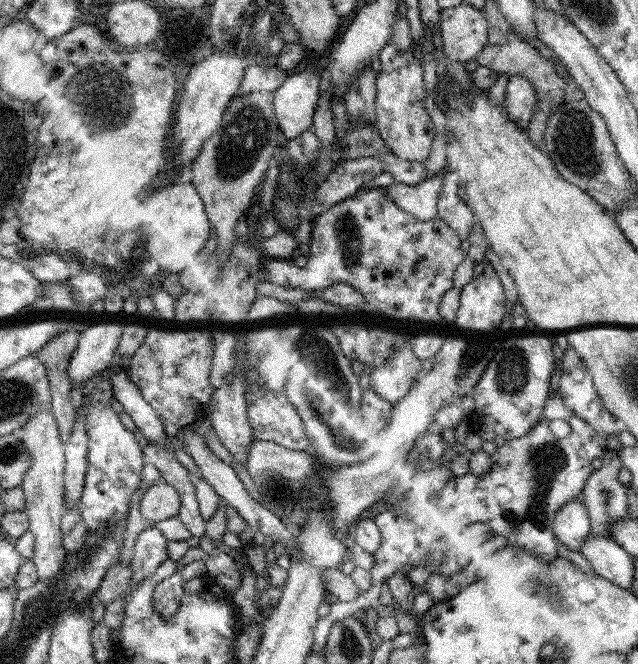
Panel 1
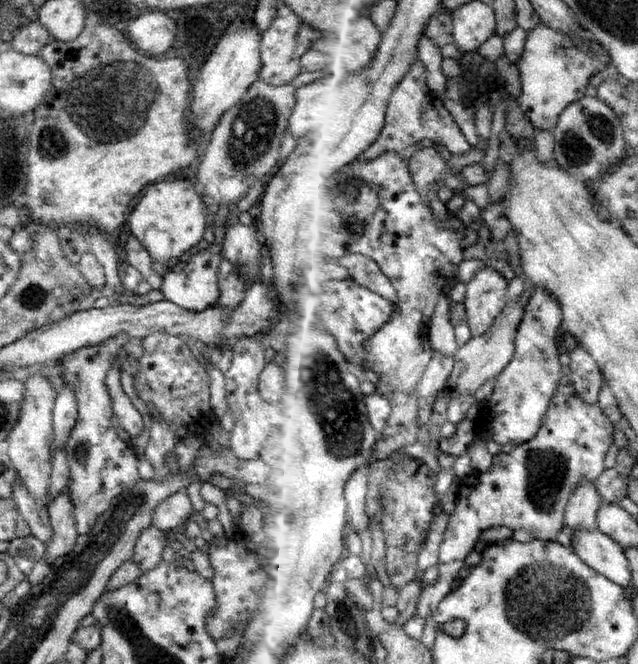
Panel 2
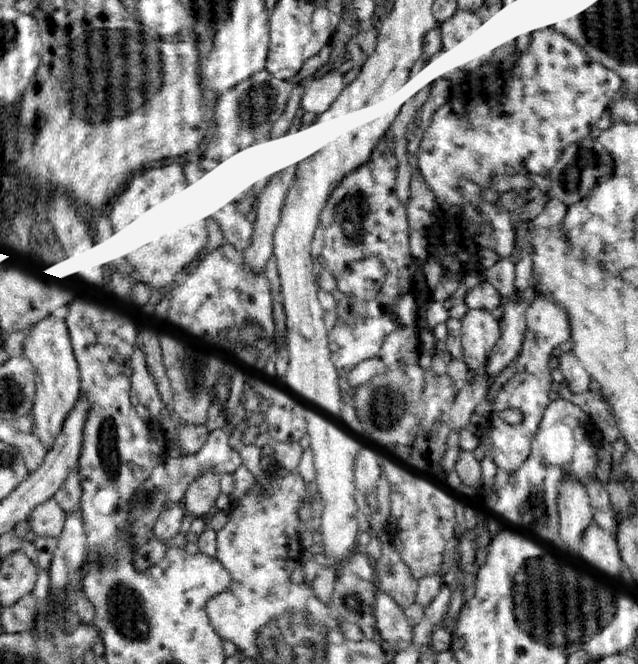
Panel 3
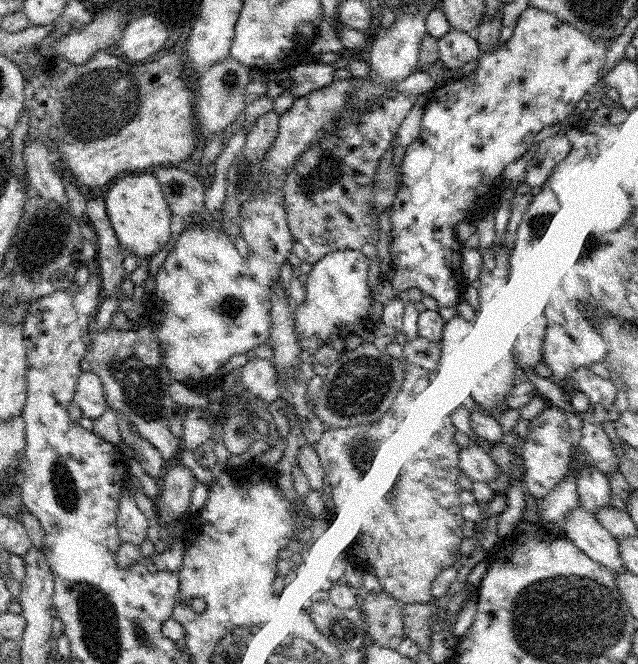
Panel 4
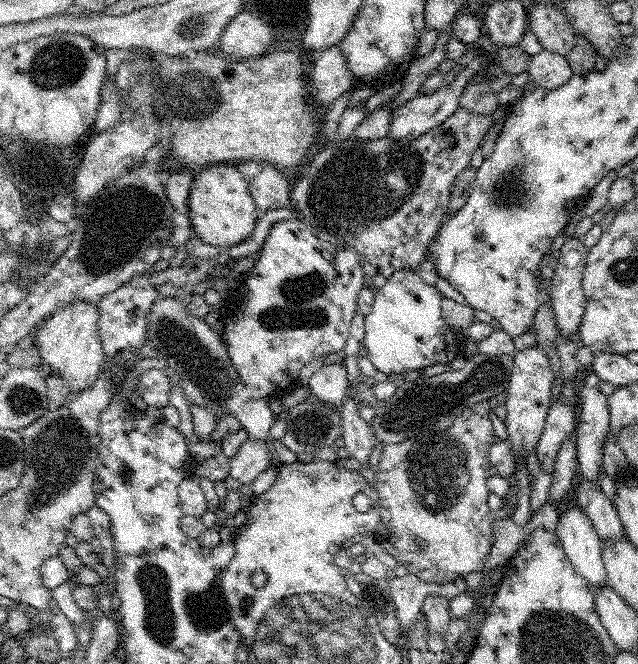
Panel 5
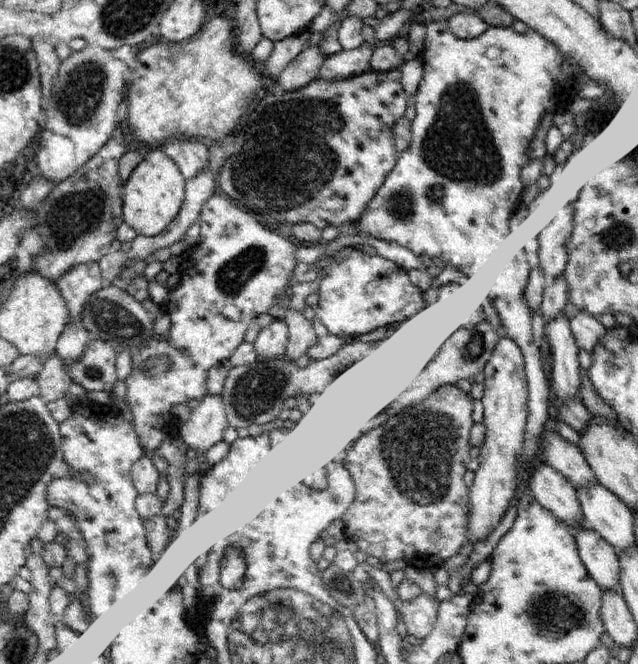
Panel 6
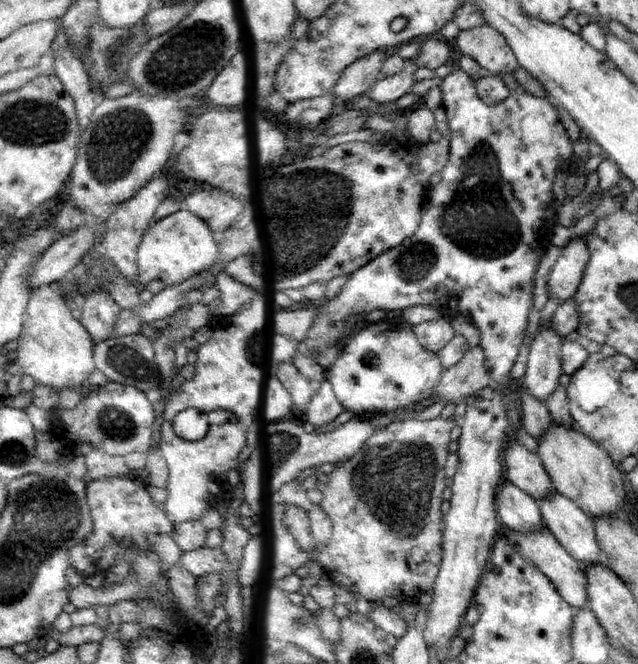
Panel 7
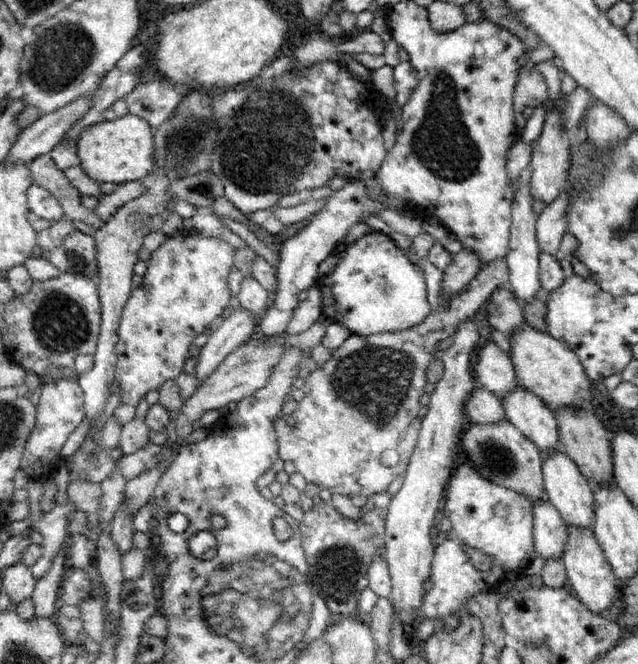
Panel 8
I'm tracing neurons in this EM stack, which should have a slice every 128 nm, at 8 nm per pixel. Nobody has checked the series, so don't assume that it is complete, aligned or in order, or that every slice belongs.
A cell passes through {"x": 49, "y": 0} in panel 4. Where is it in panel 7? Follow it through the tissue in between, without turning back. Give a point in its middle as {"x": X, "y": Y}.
{"x": 127, "y": 7}

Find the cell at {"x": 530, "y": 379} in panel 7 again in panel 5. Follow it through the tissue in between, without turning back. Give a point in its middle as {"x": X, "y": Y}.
{"x": 594, "y": 421}

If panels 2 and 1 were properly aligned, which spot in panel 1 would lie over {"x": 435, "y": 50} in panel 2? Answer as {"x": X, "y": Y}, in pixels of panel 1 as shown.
{"x": 429, "y": 61}

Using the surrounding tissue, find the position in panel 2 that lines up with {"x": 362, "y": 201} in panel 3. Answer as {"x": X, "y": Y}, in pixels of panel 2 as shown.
{"x": 366, "y": 176}

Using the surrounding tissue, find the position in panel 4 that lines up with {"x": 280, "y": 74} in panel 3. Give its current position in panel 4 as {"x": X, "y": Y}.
{"x": 245, "y": 69}

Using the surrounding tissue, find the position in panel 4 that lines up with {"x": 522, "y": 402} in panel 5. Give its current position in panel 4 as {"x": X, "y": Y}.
{"x": 489, "y": 403}

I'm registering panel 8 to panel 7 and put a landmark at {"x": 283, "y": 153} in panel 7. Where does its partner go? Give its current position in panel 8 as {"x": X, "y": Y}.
{"x": 268, "y": 52}

